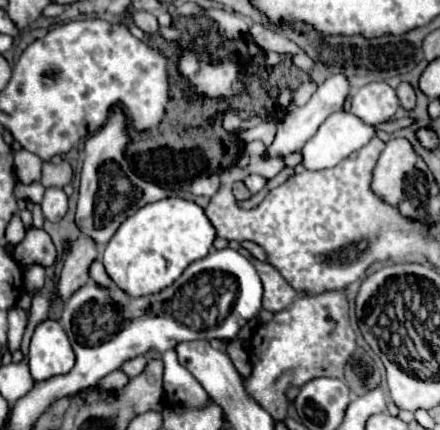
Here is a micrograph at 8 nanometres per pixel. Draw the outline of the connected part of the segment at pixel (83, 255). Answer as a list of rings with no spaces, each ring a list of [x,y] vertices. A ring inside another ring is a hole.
[[[80,237],[74,245],[70,255],[64,261],[60,281],[56,283],[56,299],[66,301],[70,299],[80,287],[84,287],[90,277],[88,277],[88,265],[90,261],[96,259],[96,245],[88,237]]]

